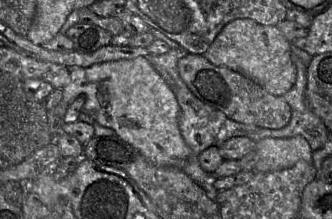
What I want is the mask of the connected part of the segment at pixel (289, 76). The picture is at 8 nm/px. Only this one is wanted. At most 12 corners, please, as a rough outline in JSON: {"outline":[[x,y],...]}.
{"outline":[[229,22],[204,53],[275,96],[296,81],[276,25]]}

